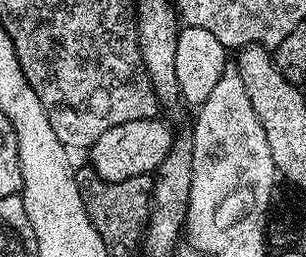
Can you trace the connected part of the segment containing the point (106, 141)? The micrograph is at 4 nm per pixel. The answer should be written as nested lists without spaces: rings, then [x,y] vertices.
[[[156,118],[121,122],[121,126],[98,133],[92,140],[95,141],[91,144],[91,169],[103,180],[125,182],[125,178],[151,176],[158,172],[161,162],[165,162],[169,150],[176,144],[177,136],[163,118]]]

